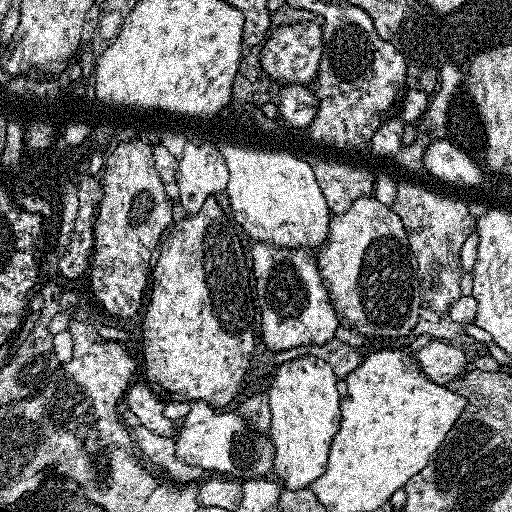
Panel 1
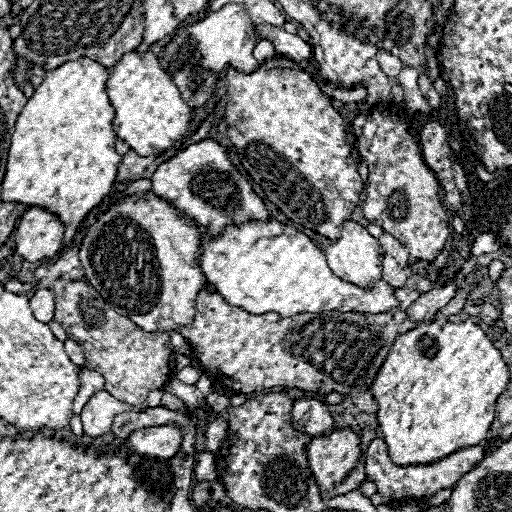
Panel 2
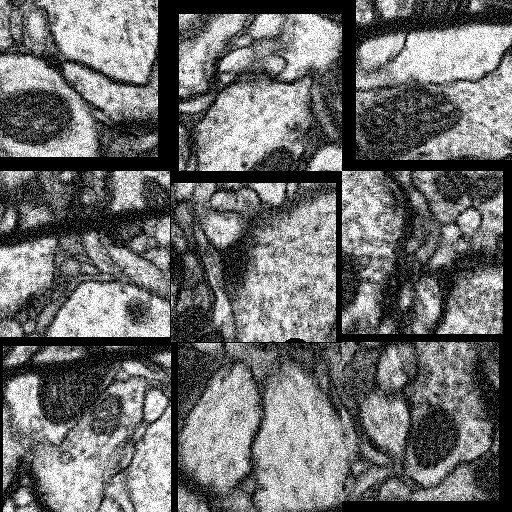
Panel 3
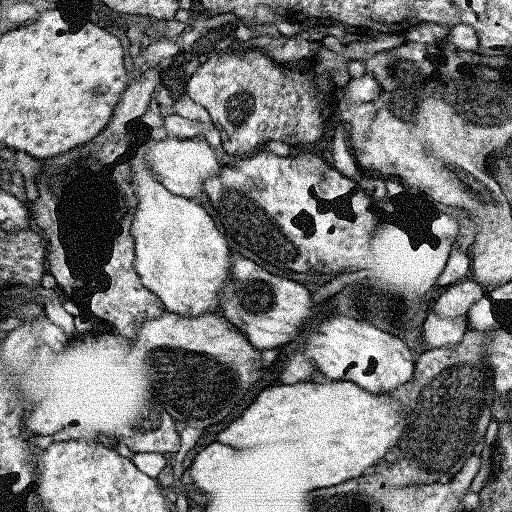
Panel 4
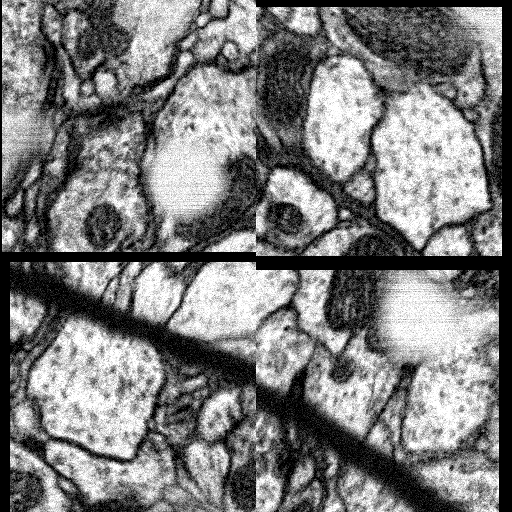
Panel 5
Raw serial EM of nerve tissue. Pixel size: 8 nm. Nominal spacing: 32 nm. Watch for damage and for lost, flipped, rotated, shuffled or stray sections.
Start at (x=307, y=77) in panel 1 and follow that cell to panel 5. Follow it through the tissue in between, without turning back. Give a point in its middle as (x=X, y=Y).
(x=208, y=468)

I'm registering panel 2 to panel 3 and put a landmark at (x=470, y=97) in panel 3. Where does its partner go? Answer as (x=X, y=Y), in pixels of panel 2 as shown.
(x=264, y=329)

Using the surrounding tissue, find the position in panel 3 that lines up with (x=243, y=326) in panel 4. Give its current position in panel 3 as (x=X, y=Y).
(x=27, y=353)

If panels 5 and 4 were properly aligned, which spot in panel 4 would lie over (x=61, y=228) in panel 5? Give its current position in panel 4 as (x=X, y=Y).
(x=245, y=64)

